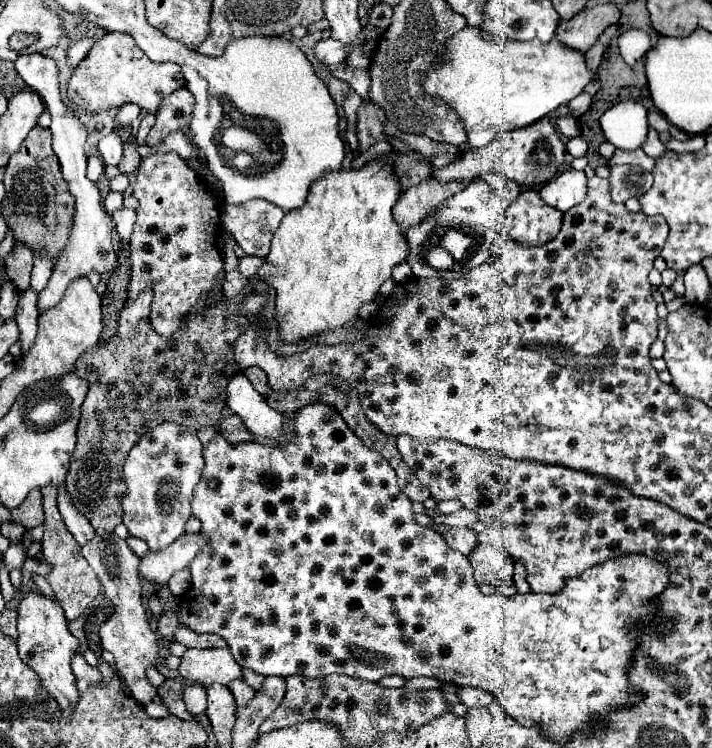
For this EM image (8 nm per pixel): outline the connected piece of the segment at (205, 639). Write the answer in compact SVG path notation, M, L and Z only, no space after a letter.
M184 626L174 632L174 640L186 648L226 648L226 640L216 634L196 634Z

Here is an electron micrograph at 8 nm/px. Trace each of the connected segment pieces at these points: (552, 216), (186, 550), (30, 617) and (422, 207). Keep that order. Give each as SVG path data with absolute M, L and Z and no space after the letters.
M524 190L508 206L502 232L522 244L544 244L552 240L562 226L562 212L544 204L538 192Z
M200 532L184 534L168 548L160 552L148 552L146 556L142 556L138 572L154 586L166 586L176 570L190 566L202 544L204 544L204 536Z
M24 592L18 604L18 654L40 676L42 686L56 698L64 712L70 712L78 702L76 680L70 668L70 658L78 650L78 640L70 634L60 602L38 592Z
M434 178L424 180L422 184L418 184L416 188L408 188L398 204L394 206L394 216L402 226L402 232L406 232L410 226L418 224L420 220L424 220L430 212L434 212L442 200L446 200L448 196L454 196L456 192L464 190L468 186L468 182L448 182L448 184L440 184Z

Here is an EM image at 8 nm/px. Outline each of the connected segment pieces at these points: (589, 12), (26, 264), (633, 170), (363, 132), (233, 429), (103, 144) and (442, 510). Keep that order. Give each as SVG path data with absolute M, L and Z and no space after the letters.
M614 2L598 4L592 8L586 8L584 12L578 12L572 16L572 20L564 20L556 28L556 36L562 44L568 44L568 48L578 48L578 52L588 52L598 36L614 22L620 20L620 10Z
M16 244L14 250L4 258L10 280L16 288L26 290L30 286L30 270L32 270L32 250L26 244Z
M612 166L610 168L612 200L626 202L628 198L638 198L652 186L652 174L640 166Z
M364 100L362 106L358 108L358 142L360 150L368 150L374 142L384 140L382 132L382 122L384 122L384 110L376 108L370 100Z
M232 414L232 416L226 416L222 422L220 422L220 434L226 436L228 442L248 442L248 440L256 440L254 434L244 426L244 420L238 416L238 414Z
M110 132L108 136L104 136L98 144L100 156L104 160L106 166L116 166L122 160L122 140L116 132Z
M444 500L444 502L438 502L434 510L438 514L452 514L452 512L458 512L460 508L462 508L462 504L458 500Z

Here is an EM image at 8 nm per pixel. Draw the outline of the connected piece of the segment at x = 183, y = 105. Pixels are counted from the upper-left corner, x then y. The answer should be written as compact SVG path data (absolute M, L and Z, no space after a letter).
M180 88L170 96L166 96L156 112L156 124L152 128L152 134L148 134L148 146L160 142L170 132L184 130L190 122L192 106L194 96L186 88Z

